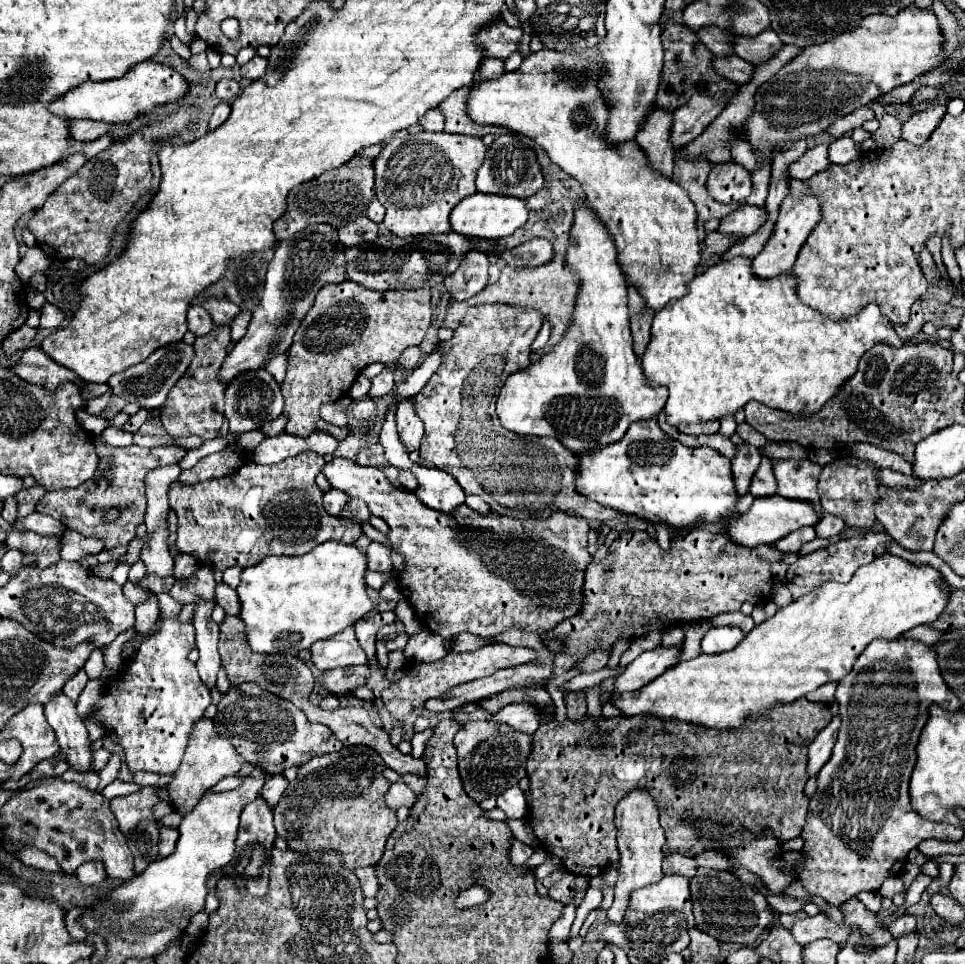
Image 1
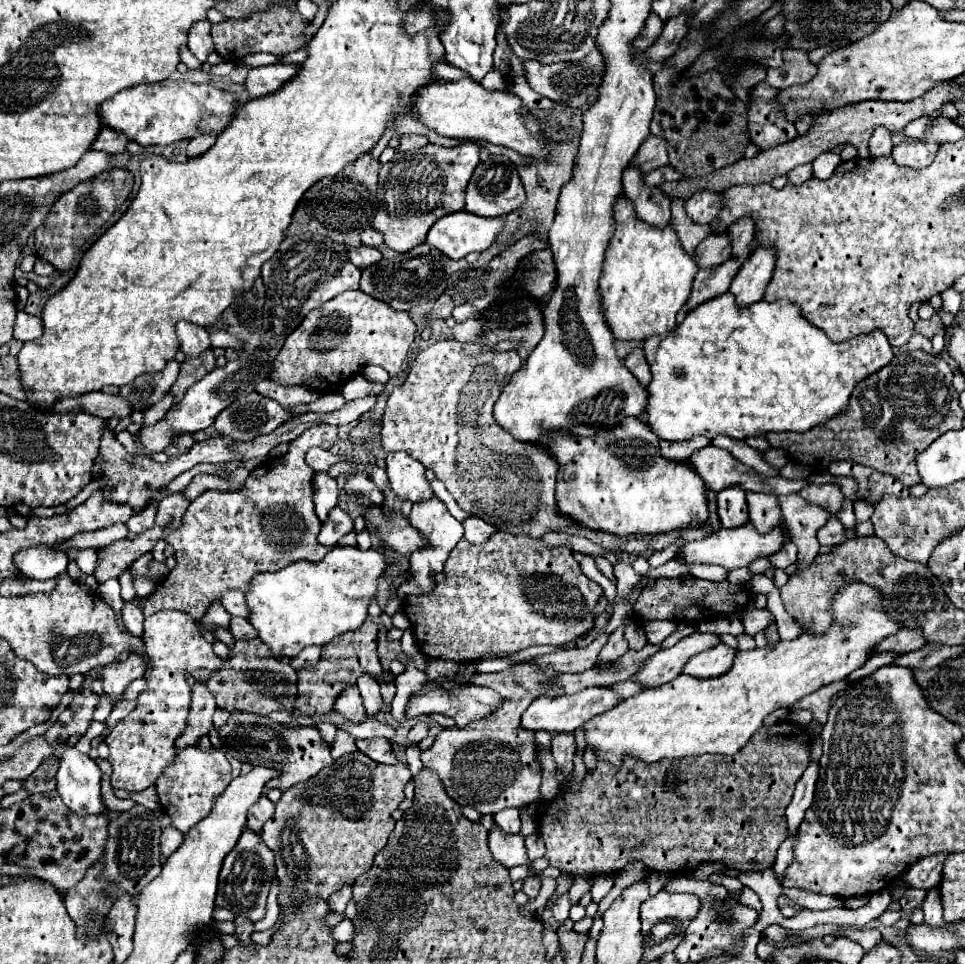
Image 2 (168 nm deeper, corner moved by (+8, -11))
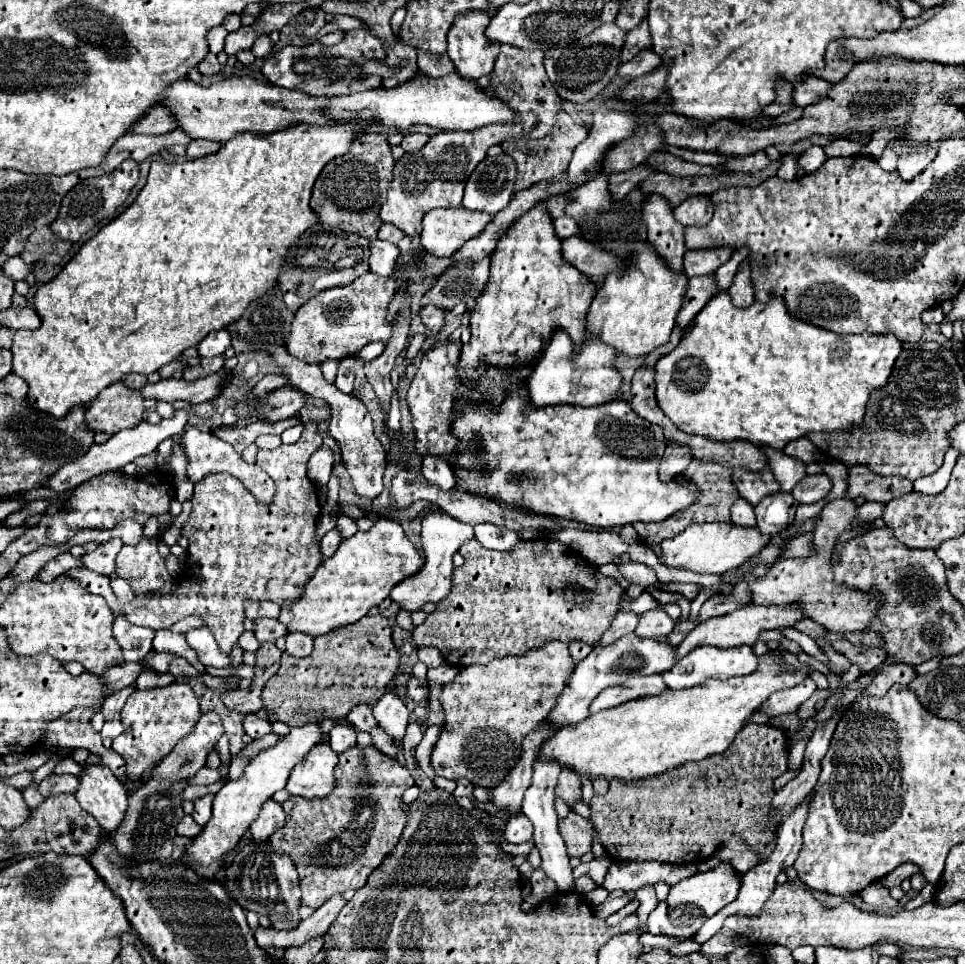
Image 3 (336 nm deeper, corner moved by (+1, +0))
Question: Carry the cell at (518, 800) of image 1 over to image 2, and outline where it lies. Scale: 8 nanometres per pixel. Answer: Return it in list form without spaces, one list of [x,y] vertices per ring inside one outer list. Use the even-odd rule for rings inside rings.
[[[506,807],[506,809],[502,809],[494,815],[494,821],[506,833],[518,833],[520,831],[520,813],[518,813],[518,809]]]

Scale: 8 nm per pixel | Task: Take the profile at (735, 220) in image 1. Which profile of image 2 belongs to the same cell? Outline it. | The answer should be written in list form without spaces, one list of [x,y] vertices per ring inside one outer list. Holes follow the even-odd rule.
[[[712,233],[708,239],[704,239],[696,247],[696,261],[698,267],[718,267],[724,263],[732,253],[732,241],[728,239],[728,233]]]

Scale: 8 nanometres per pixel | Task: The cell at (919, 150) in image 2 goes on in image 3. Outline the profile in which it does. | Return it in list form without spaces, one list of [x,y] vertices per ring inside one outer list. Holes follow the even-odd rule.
[[[903,154],[903,156],[899,156],[897,172],[899,172],[901,180],[903,182],[913,180],[913,176],[923,172],[933,158],[935,158],[935,154]]]

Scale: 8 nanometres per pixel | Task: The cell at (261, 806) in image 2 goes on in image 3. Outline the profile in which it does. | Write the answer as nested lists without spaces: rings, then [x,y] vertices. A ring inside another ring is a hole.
[[[267,800],[261,808],[259,818],[249,828],[253,842],[267,842],[273,832],[283,828],[283,822],[285,822],[285,812],[281,804],[277,804],[275,800]]]

